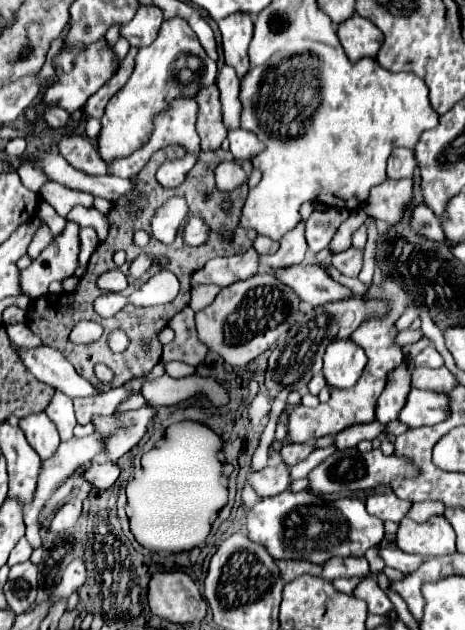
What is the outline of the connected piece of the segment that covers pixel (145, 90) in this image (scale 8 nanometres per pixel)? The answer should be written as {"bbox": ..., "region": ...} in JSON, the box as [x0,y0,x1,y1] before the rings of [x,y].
{"bbox":[99,17,217,161],"region":[[[179,17],[163,21],[159,37],[151,45],[139,49],[135,71],[127,85],[119,89],[105,107],[105,115],[101,117],[103,127],[99,133],[99,155],[103,161],[127,157],[139,149],[151,135],[151,117],[159,113],[167,101],[177,97],[193,97],[201,87],[211,85],[215,75],[217,65],[207,57],[189,23]]]}

